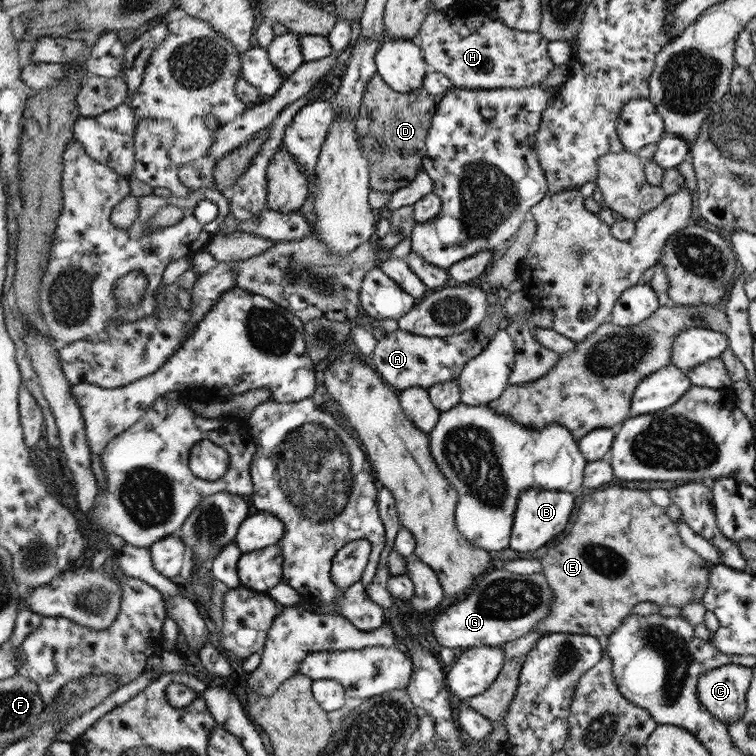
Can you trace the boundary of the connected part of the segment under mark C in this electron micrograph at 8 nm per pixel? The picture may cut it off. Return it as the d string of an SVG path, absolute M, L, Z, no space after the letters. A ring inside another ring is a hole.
M726 664L703 673L698 680L700 703L725 725L734 724L745 713L746 692L752 668Z

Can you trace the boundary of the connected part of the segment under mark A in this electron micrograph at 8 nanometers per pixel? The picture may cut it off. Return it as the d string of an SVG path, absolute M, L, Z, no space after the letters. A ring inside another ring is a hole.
M478 327L446 337L417 336L398 329L390 334L386 333L378 340L372 354L367 356L367 361L382 380L399 392L410 386L422 386L427 389L436 383L457 379L466 362L478 356L490 340L479 332Z

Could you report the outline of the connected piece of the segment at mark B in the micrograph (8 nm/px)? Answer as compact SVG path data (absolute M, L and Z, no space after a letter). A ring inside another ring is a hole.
M526 489L520 492L518 505L514 515L514 524L509 542L509 548L518 552L528 552L528 550L538 550L556 538L560 532L566 528L570 514L574 508L573 493L566 491L549 491L544 489Z

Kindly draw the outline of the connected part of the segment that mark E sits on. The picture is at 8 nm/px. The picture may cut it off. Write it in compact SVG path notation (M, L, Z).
M610 486L610 488L604 488L604 490L596 489L592 494L584 496L584 502L578 510L578 516L572 524L572 528L562 536L556 542L556 546L550 549L542 559L539 560L542 564L543 575L548 579L548 585L552 589L552 595L554 595L554 602L552 602L552 608L550 608L550 614L540 620L532 631L542 631L542 634L546 633L572 633L572 634L589 634L590 636L599 637L602 640L610 635L614 629L620 626L620 623L624 619L632 614L632 609L636 604L640 602L654 602L660 606L667 604L680 606L684 608L685 604L690 601L700 601L702 596L706 593L706 585L708 585L708 575L710 575L710 569L714 567L714 564L708 564L697 552L694 552L692 548L688 548L685 543L682 542L680 535L678 535L678 524L671 519L665 507L658 506L652 502L652 499L648 497L648 492L644 489L630 489L620 486Z

